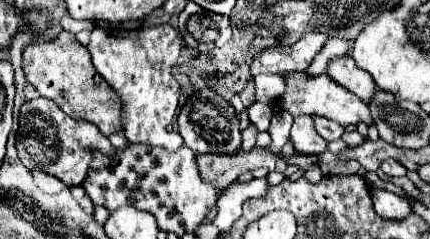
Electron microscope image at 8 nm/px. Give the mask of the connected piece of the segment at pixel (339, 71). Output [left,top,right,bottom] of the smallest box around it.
[326,56,376,102]

